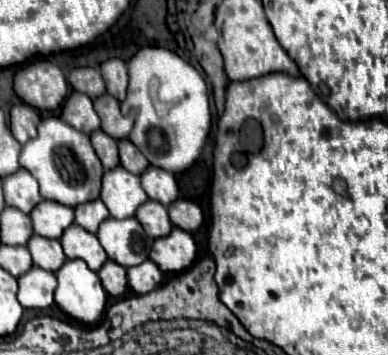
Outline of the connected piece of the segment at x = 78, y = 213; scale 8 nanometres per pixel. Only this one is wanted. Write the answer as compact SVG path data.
M97 199L95 203L83 203L75 207L75 223L81 225L89 233L97 233L99 225L105 219L109 219L109 211L101 199Z

